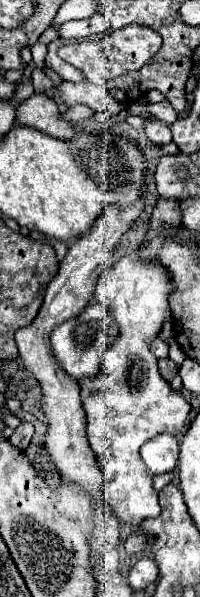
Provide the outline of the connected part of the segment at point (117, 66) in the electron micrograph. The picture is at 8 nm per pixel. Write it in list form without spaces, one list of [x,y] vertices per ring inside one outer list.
[[[128,24],[120,30],[114,30],[110,34],[106,34],[100,40],[94,42],[80,42],[80,44],[70,44],[66,48],[60,50],[60,58],[66,60],[68,64],[72,64],[74,68],[80,68],[82,74],[86,76],[86,82],[82,84],[74,84],[74,82],[62,82],[58,86],[58,92],[62,94],[62,100],[68,106],[74,104],[86,104],[90,108],[94,108],[96,112],[104,112],[110,110],[114,114],[120,114],[127,108],[124,102],[116,101],[106,90],[107,82],[126,74],[126,72],[134,72],[140,70],[142,66],[146,66],[160,50],[162,46],[162,38],[158,32],[154,32],[154,28],[148,26],[140,26],[140,24]]]

